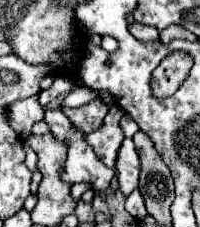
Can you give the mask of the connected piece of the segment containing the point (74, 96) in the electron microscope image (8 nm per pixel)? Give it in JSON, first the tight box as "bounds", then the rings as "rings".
{"bounds":[61,88,99,108],"rings":[[[75,88],[75,90],[71,90],[69,94],[67,94],[67,98],[61,102],[61,106],[65,108],[65,106],[81,106],[81,104],[87,104],[89,100],[95,100],[95,98],[99,98],[97,96],[97,92],[95,90],[91,90],[91,88]]]}

